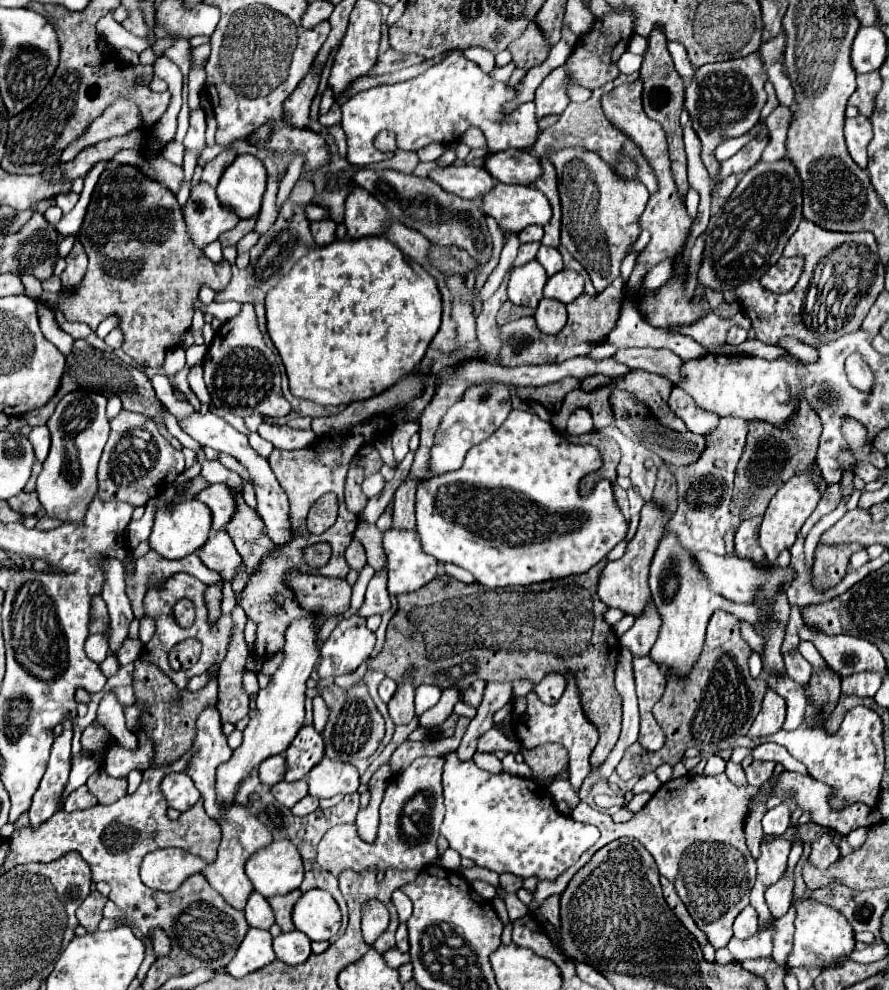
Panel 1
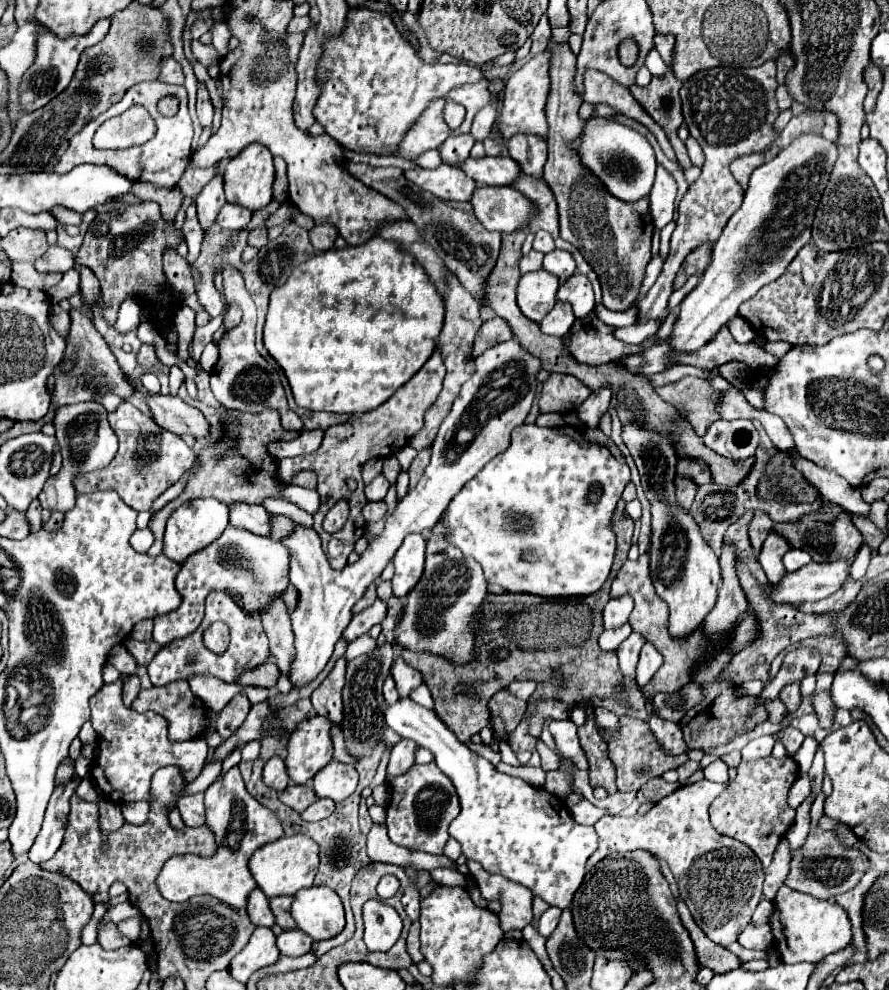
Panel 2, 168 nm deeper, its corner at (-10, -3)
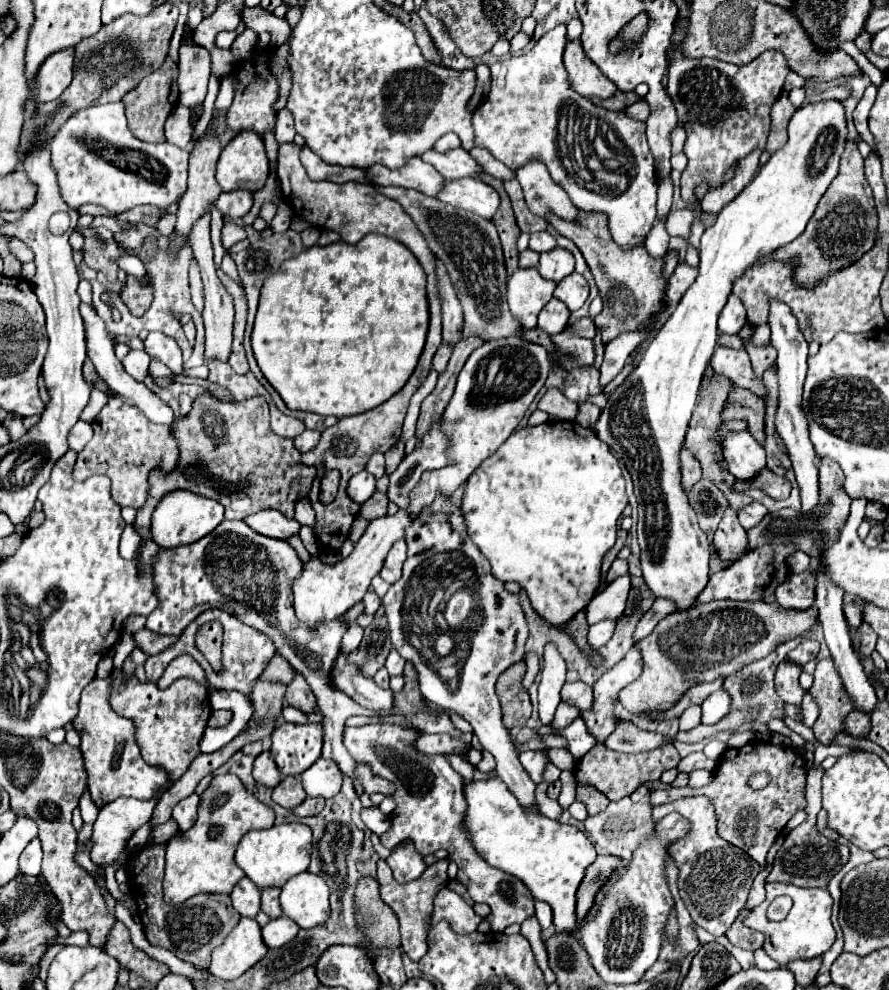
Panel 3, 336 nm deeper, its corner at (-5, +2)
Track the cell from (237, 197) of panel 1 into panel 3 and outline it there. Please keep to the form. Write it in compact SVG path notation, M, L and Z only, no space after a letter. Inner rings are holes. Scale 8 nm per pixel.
M238 132L222 150L216 180L224 192L236 188L260 190L268 178L268 158L258 132Z

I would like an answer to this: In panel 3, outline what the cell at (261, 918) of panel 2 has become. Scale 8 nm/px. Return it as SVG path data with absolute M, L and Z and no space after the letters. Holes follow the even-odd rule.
M242 878L234 886L234 890L230 892L230 898L232 898L232 906L242 916L254 918L260 910L260 888L254 882L250 882L248 878Z

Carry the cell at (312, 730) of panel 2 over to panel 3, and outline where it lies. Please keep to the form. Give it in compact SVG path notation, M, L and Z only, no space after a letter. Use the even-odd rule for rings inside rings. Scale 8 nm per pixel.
M280 724L272 732L270 754L282 776L296 776L310 768L322 750L322 724Z

